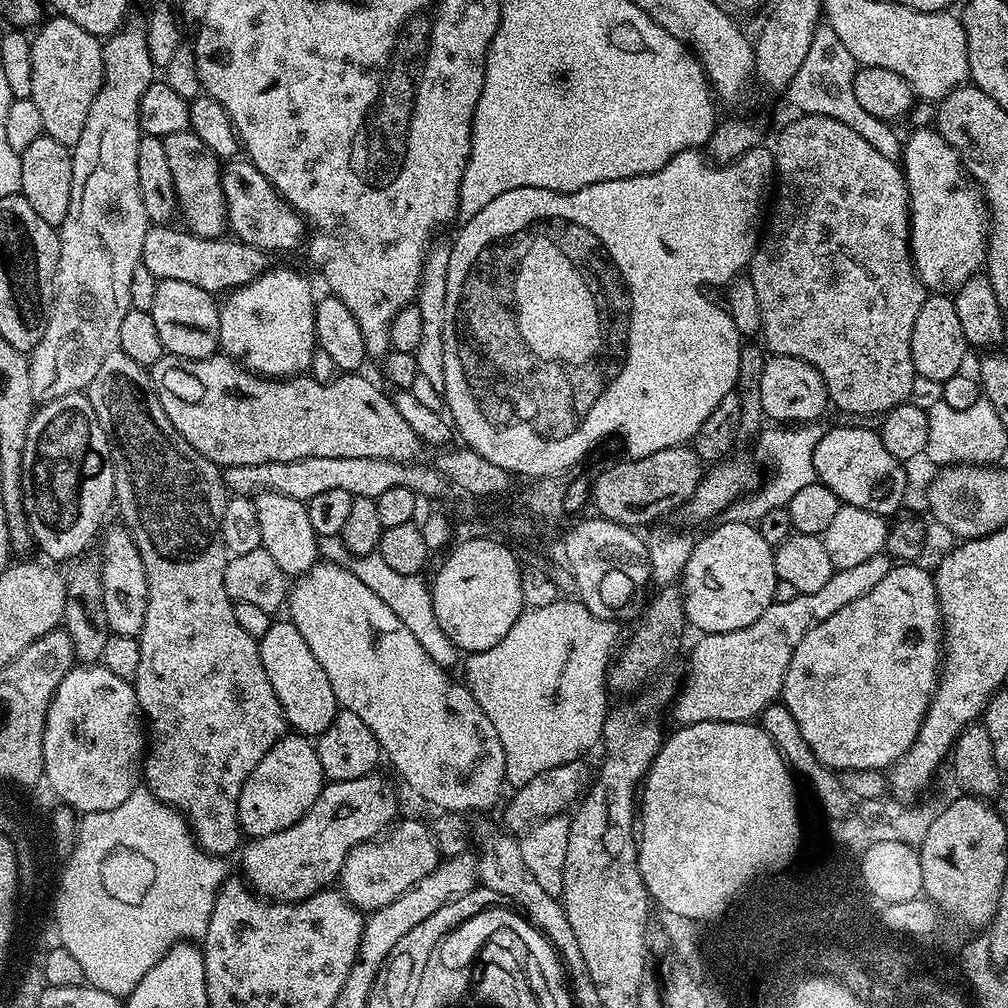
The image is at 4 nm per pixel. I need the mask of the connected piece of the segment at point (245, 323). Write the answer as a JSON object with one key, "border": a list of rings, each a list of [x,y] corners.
{"border":[[[284,268],[281,272],[269,270],[251,280],[249,284],[243,284],[242,287],[227,293],[226,299],[220,304],[220,348],[223,355],[232,357],[233,360],[244,365],[249,372],[257,373],[265,378],[287,378],[290,376],[299,376],[309,371],[308,367],[312,364],[312,355],[317,355],[318,345],[316,342],[316,327],[314,326],[314,314],[316,313],[316,300],[312,296],[312,288],[308,285],[308,280],[304,276],[299,276],[296,272]]]}

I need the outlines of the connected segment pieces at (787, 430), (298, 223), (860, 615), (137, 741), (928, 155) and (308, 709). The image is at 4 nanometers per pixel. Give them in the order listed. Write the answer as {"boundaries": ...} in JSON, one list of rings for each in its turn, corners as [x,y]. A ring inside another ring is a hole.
{"boundaries":[[[[808,422],[801,426],[768,426],[761,431],[758,444],[764,447],[764,456],[772,460],[772,473],[767,473],[761,487],[740,497],[736,503],[729,506],[726,513],[728,520],[739,524],[758,522],[762,514],[770,510],[787,508],[790,498],[802,490],[802,486],[810,486],[816,480],[814,470],[814,450],[816,444],[824,437],[826,428],[820,422]]],[[[232,158],[227,161],[220,177],[224,187],[224,200],[228,204],[228,228],[235,239],[269,254],[288,252],[305,239],[306,221],[275,186],[252,165],[247,158]]],[[[900,562],[892,566],[889,573],[882,578],[878,586],[874,586],[868,593],[855,598],[849,605],[842,607],[837,613],[830,615],[825,621],[819,621],[798,642],[797,648],[790,658],[789,669],[786,670],[782,691],[782,703],[794,714],[794,722],[798,722],[798,730],[802,730],[802,738],[810,742],[810,750],[833,770],[858,771],[881,769],[888,770],[896,761],[904,758],[910,746],[916,741],[924,715],[928,712],[928,704],[936,690],[938,673],[942,667],[942,621],[940,618],[940,599],[936,596],[936,581],[933,573],[924,568],[919,568],[916,562]]],[[[76,666],[62,678],[58,690],[48,707],[48,718],[44,725],[44,780],[49,784],[65,805],[71,806],[77,813],[85,814],[94,811],[114,810],[122,802],[130,798],[130,794],[138,788],[142,780],[142,757],[146,752],[146,732],[142,727],[140,703],[136,700],[135,687],[129,681],[118,678],[118,674],[110,674],[103,666]]],[[[928,126],[907,138],[903,145],[902,171],[908,183],[912,218],[910,243],[916,274],[925,289],[955,290],[986,264],[986,216],[982,211],[981,193],[965,172],[956,151],[939,132]]],[[[273,622],[270,630],[259,640],[262,670],[266,670],[266,678],[270,678],[270,686],[274,686],[274,694],[284,711],[285,721],[292,724],[297,733],[309,738],[318,738],[334,722],[338,711],[336,695],[330,686],[330,678],[326,678],[326,670],[318,666],[318,658],[306,646],[306,638],[298,634],[298,630],[290,622]]]]}

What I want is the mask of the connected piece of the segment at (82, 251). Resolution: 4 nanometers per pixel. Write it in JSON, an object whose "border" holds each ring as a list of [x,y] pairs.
{"border":[[[129,23],[121,27],[120,31],[113,32],[111,36],[103,41],[104,50],[104,81],[94,98],[94,106],[90,106],[90,114],[86,114],[86,126],[82,126],[82,138],[71,149],[72,154],[72,185],[70,186],[70,210],[66,210],[66,218],[58,225],[60,234],[60,257],[58,258],[58,270],[56,271],[56,295],[52,301],[52,312],[48,315],[46,330],[42,334],[42,342],[32,349],[28,356],[28,365],[30,366],[30,390],[32,399],[37,405],[49,404],[63,396],[69,396],[72,392],[83,393],[87,389],[88,383],[98,374],[98,366],[113,351],[118,344],[118,330],[122,330],[122,318],[130,311],[132,303],[130,302],[130,277],[134,270],[140,264],[140,255],[142,254],[142,242],[146,242],[146,234],[150,227],[150,221],[146,214],[146,206],[142,206],[142,194],[138,190],[138,142],[142,135],[140,131],[140,103],[146,90],[154,83],[154,74],[157,75],[158,69],[152,63],[150,50],[148,49],[148,33],[143,27]]]}

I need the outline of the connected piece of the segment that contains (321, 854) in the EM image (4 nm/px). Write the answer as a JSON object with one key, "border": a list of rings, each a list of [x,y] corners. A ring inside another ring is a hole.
{"border":[[[371,775],[360,780],[331,781],[320,791],[320,799],[312,809],[294,826],[249,839],[239,853],[242,876],[248,887],[269,902],[286,904],[325,891],[331,885],[328,883],[339,877],[350,850],[377,839],[393,823],[392,792],[376,779]],[[339,808],[340,820],[332,816]]]}

